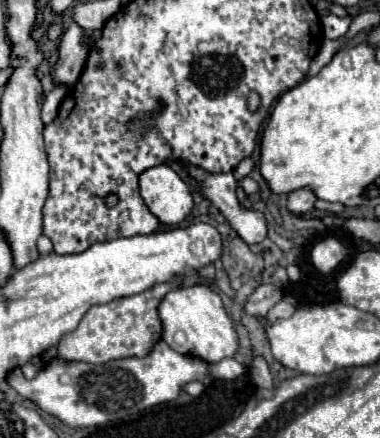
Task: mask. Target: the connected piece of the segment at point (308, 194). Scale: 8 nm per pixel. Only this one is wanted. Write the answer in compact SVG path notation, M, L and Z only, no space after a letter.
M298 188L288 194L288 210L292 214L306 214L314 208L316 196L310 188Z

